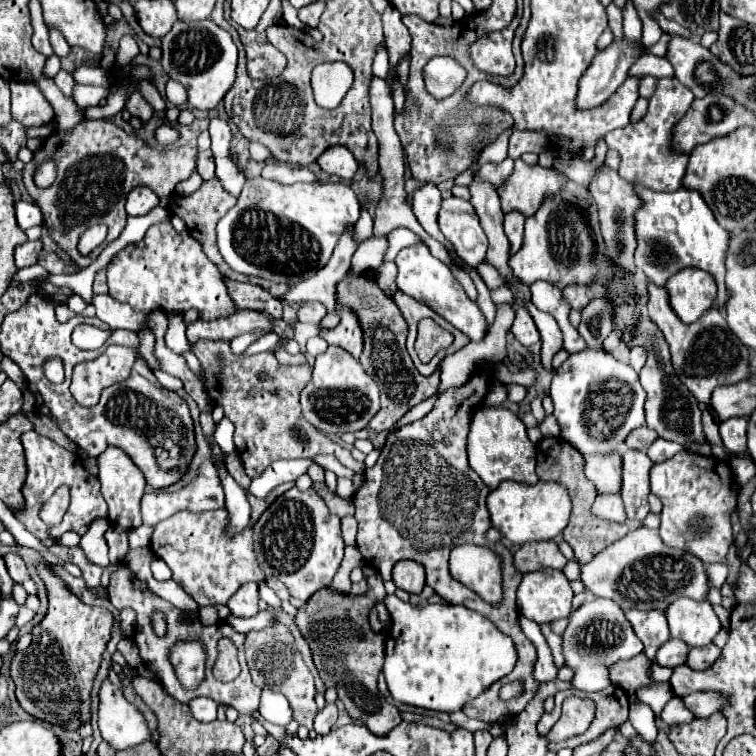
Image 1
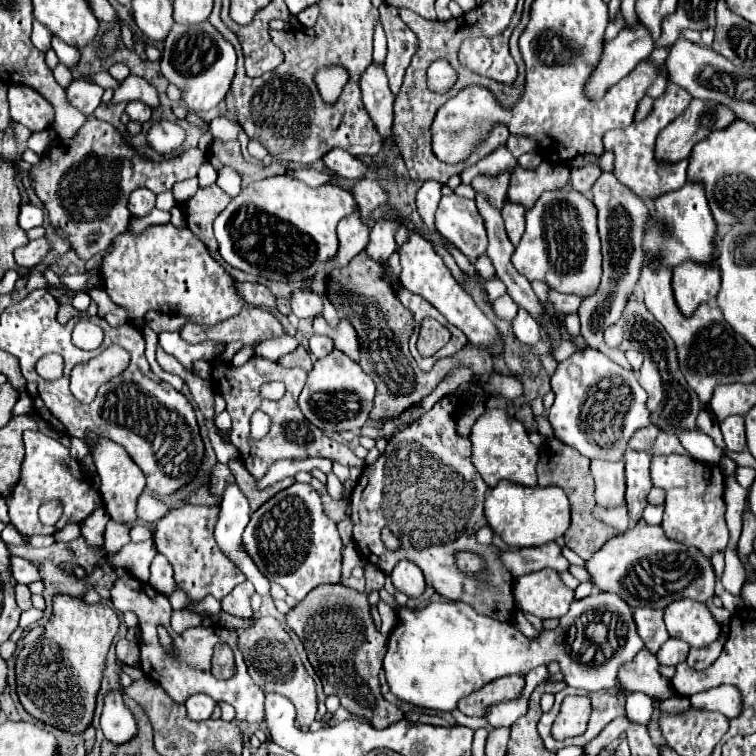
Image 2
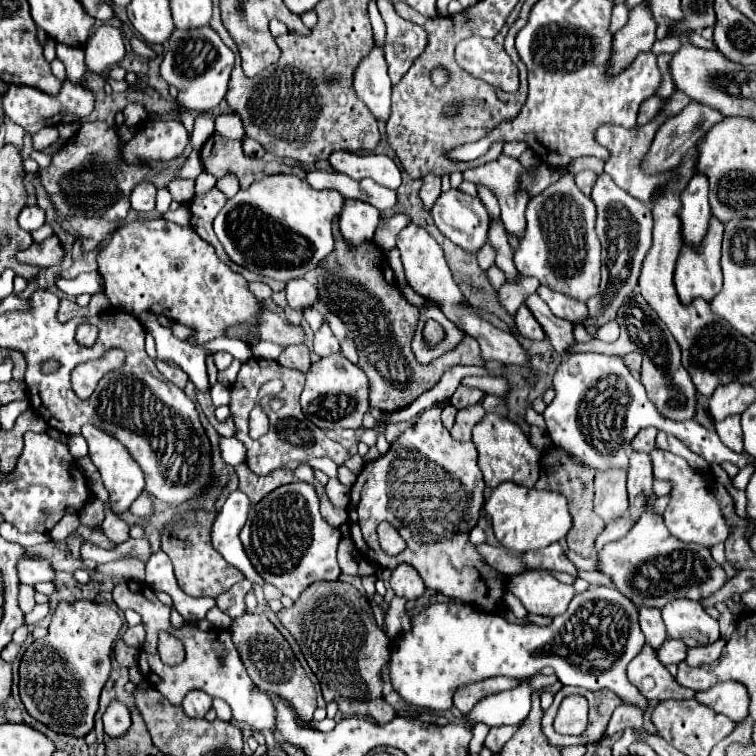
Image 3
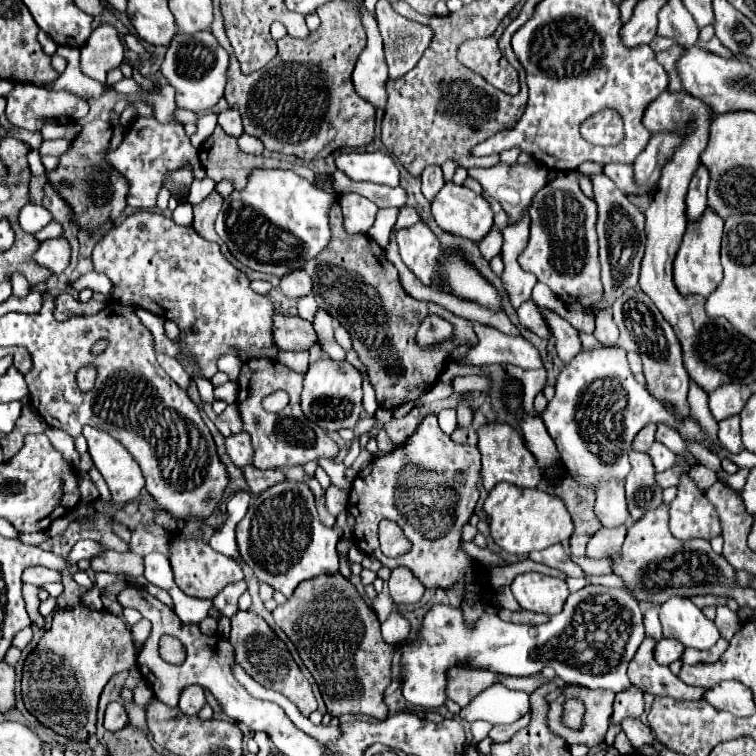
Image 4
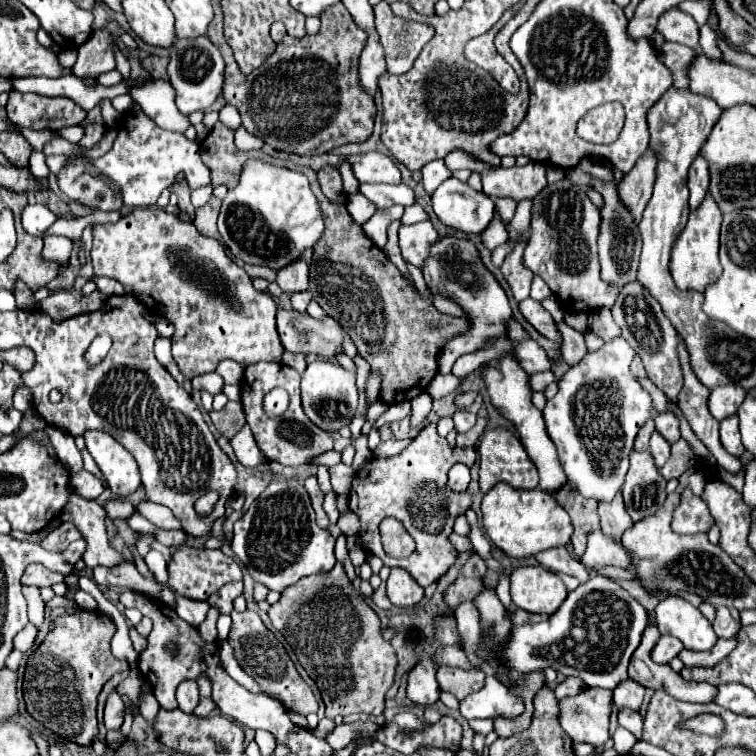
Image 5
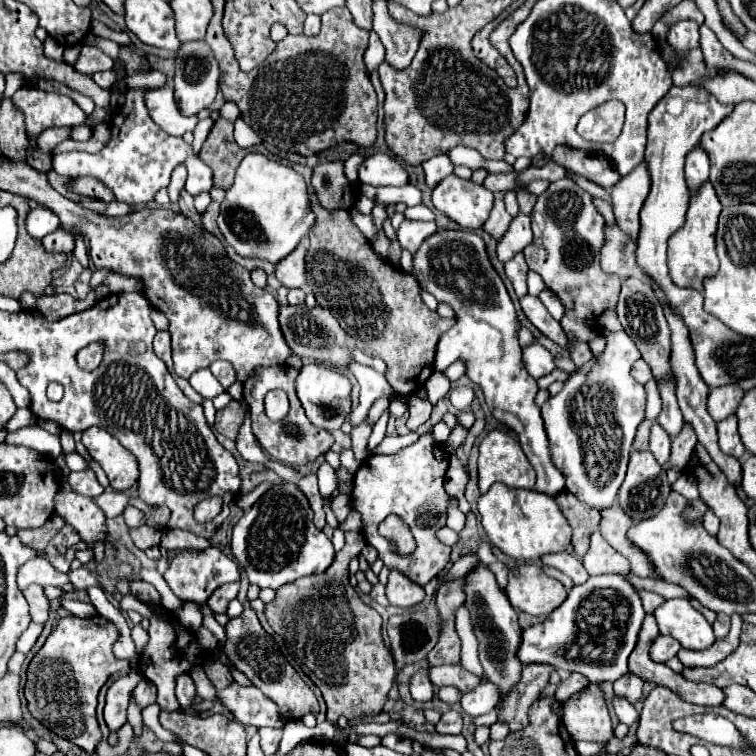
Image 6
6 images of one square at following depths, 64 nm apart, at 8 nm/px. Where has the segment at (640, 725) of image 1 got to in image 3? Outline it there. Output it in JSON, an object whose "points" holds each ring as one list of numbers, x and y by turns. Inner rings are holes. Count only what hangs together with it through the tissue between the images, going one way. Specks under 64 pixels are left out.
{"points":[[588,588,582,594,576,594,568,604,568,610,552,620,550,626,518,626,506,622,498,614,476,612,470,604,456,602,434,602,424,608,418,616,412,618,412,630,402,634,392,642,392,660,390,660,390,678,394,690,410,704,446,710,452,706,452,694,456,686,478,682,490,676,510,676,516,680,538,674,544,666,552,666,558,680,566,686,582,686,586,690,602,690,608,688,616,692,622,700,640,706,646,710,648,700,638,692,636,686,630,684,626,676,626,666,644,646,644,634,638,622,638,606,632,604,622,592,616,588]]}

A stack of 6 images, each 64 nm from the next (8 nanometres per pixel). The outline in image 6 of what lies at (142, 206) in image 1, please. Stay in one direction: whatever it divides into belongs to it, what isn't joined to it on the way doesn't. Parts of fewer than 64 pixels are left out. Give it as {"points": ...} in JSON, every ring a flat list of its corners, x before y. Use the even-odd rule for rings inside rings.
{"points":[[134,88,134,90,128,90,124,94,124,104,116,110,116,116,122,118,122,120,118,124,116,124,116,120,110,122,110,130,112,130,110,142,98,154,88,154,88,152,62,152,62,154,56,154,52,158,52,170,56,174,64,176,64,178,80,178,80,176,96,178,106,188,110,188,114,192,116,200,126,202,126,204,144,204,144,202,154,200,154,196,156,196,156,192,160,188,168,186,174,166,184,164,188,168,188,194,198,196,200,192,210,192,210,188,212,188,212,170,196,154,192,154,192,146,184,144,182,138,170,136,158,124,152,124,152,118,148,116,148,108,144,108,144,92,148,92,148,88]]}

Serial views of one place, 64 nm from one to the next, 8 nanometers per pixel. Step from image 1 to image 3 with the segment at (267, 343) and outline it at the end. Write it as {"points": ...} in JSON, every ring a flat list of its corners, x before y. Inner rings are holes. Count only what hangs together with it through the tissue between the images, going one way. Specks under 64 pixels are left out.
{"points":[[234,359,229,368,218,372,218,382,226,384,226,386,233,384,242,364,243,362,238,362,238,359]]}

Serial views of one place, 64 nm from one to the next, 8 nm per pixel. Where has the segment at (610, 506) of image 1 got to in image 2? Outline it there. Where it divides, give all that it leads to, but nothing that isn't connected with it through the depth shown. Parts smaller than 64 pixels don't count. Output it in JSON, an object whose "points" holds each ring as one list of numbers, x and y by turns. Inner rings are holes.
{"points":[[624,506,612,508,612,510,604,510,604,508,594,508,594,516,604,520,610,528,614,528,616,534,622,534,624,530,628,530,628,514]]}

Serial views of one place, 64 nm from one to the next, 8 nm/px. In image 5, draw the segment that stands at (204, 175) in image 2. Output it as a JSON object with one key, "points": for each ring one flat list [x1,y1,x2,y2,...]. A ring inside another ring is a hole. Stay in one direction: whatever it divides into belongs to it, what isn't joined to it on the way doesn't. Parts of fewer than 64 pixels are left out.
{"points":[[202,186,198,190,192,190,192,204,196,208,202,208,210,200,210,196,212,196,212,186]]}

